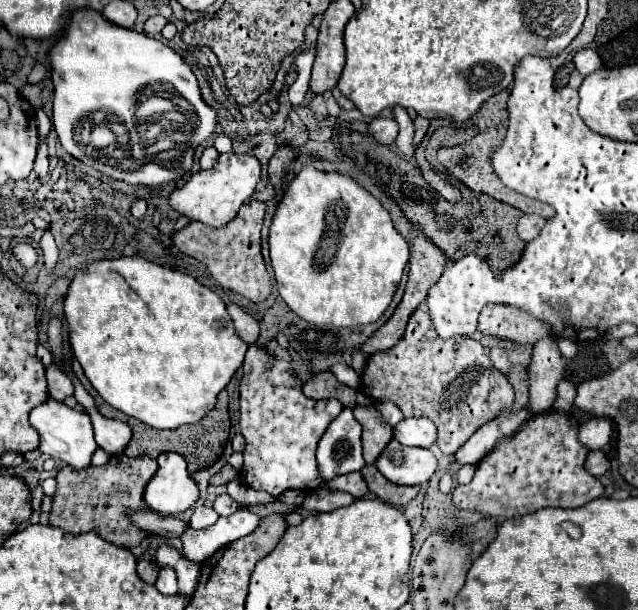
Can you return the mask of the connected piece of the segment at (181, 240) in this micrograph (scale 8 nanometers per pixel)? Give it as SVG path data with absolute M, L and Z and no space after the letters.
M250 201L240 207L234 221L230 221L220 229L210 229L204 223L192 221L174 235L174 243L182 253L204 263L210 275L224 289L234 291L248 301L260 303L268 299L272 293L272 281L260 253L260 229L264 221L264 211L266 211L266 205L262 201Z

